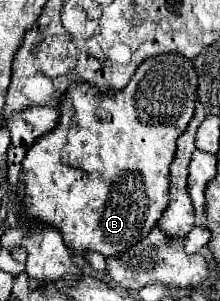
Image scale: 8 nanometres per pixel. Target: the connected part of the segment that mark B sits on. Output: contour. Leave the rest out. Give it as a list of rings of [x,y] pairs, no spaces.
[[[163,54],[157,58],[151,58],[147,62],[143,62],[137,72],[133,74],[131,82],[115,92],[115,90],[99,90],[93,88],[89,84],[73,84],[67,94],[63,96],[61,102],[61,116],[59,116],[59,124],[55,126],[53,132],[45,134],[43,138],[39,138],[27,152],[25,160],[23,160],[23,168],[19,174],[19,182],[23,184],[23,196],[19,196],[19,202],[23,204],[23,220],[27,222],[35,222],[35,224],[45,224],[45,226],[53,226],[61,232],[65,246],[73,252],[73,254],[85,254],[85,252],[99,252],[105,258],[109,256],[119,256],[123,254],[127,248],[135,246],[139,240],[143,240],[159,222],[159,216],[165,212],[167,204],[169,204],[169,164],[175,156],[175,148],[177,148],[177,138],[185,132],[189,120],[193,118],[193,110],[195,110],[195,94],[197,94],[197,74],[193,68],[193,62],[189,62],[187,58],[179,56],[179,54]]]

